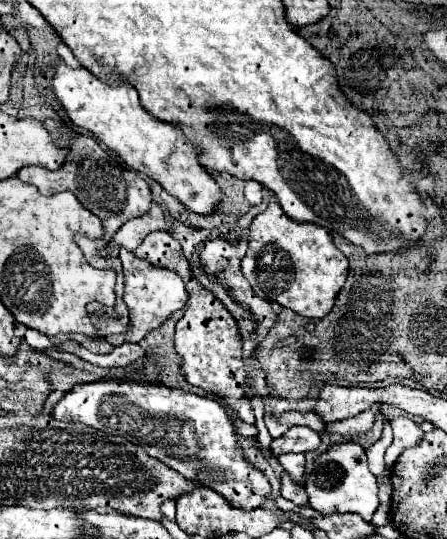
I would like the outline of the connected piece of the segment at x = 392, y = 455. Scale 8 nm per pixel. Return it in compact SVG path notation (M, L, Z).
M409 415L391 419L391 427L393 427L393 443L389 445L389 449L385 453L387 465L393 465L405 449L419 445L419 441L423 439L423 431L421 431L419 423L415 423Z

